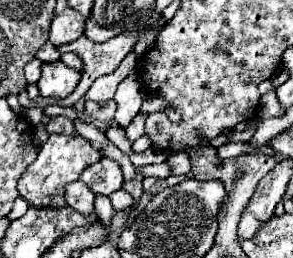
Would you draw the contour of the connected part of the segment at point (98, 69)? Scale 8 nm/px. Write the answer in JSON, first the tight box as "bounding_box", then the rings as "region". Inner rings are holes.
{"bounding_box":[17,29,138,108],"region":[[[128,29],[122,31],[118,37],[112,37],[110,41],[106,41],[106,43],[92,43],[92,41],[88,41],[84,35],[82,37],[78,37],[74,43],[68,43],[68,45],[62,45],[62,47],[58,47],[62,53],[64,51],[72,51],[72,53],[76,53],[82,61],[84,61],[84,71],[82,71],[82,79],[80,79],[80,83],[76,85],[76,89],[74,89],[74,93],[72,95],[68,95],[66,99],[55,99],[51,97],[42,97],[39,96],[37,98],[37,105],[34,105],[34,102],[28,97],[27,91],[20,92],[17,97],[22,107],[24,108],[34,108],[34,107],[44,107],[44,105],[50,105],[50,103],[56,103],[56,105],[62,107],[74,107],[76,105],[76,101],[80,99],[80,97],[84,97],[84,93],[86,93],[86,89],[94,83],[94,79],[96,77],[102,77],[102,75],[108,75],[108,73],[112,73],[120,63],[122,63],[122,59],[128,55],[128,51],[132,51],[132,47],[134,47],[134,43],[138,41],[138,35],[136,35],[136,29]]]}

